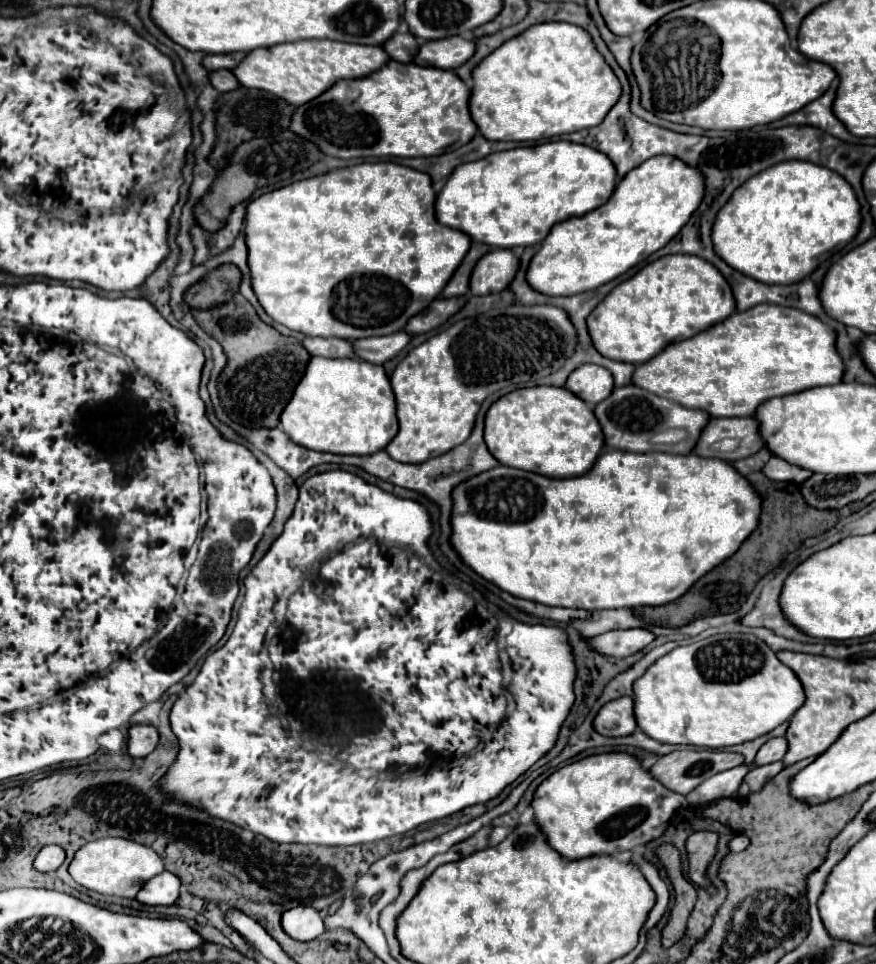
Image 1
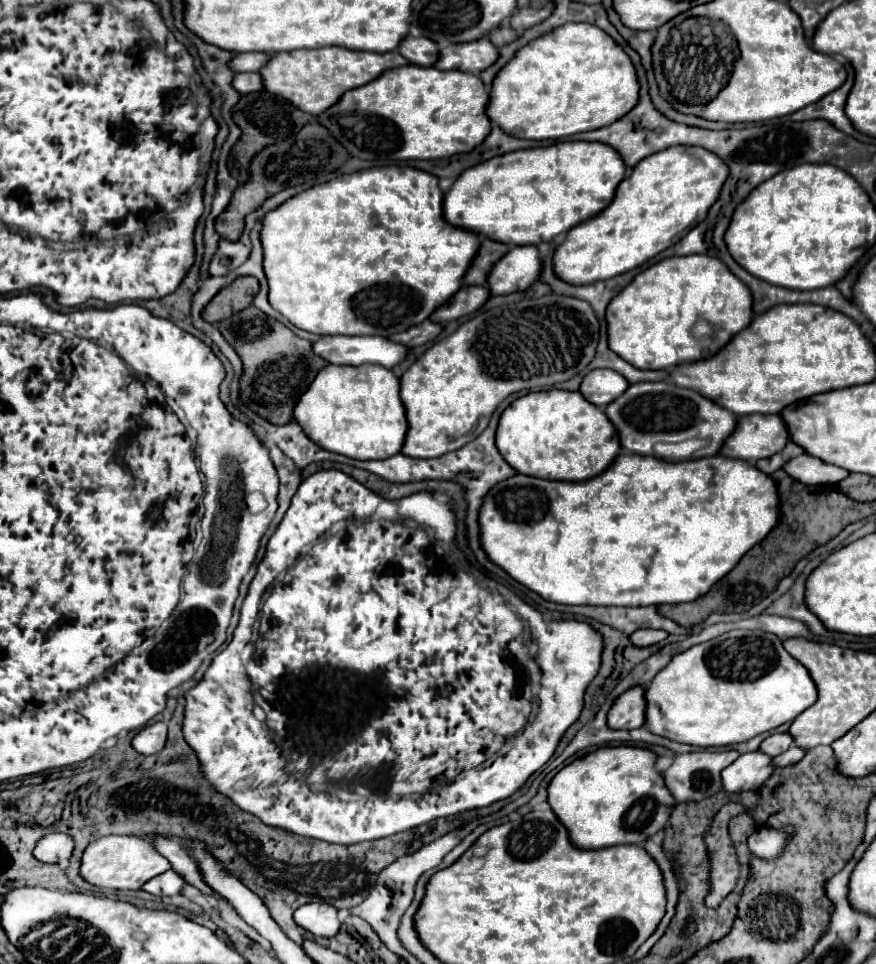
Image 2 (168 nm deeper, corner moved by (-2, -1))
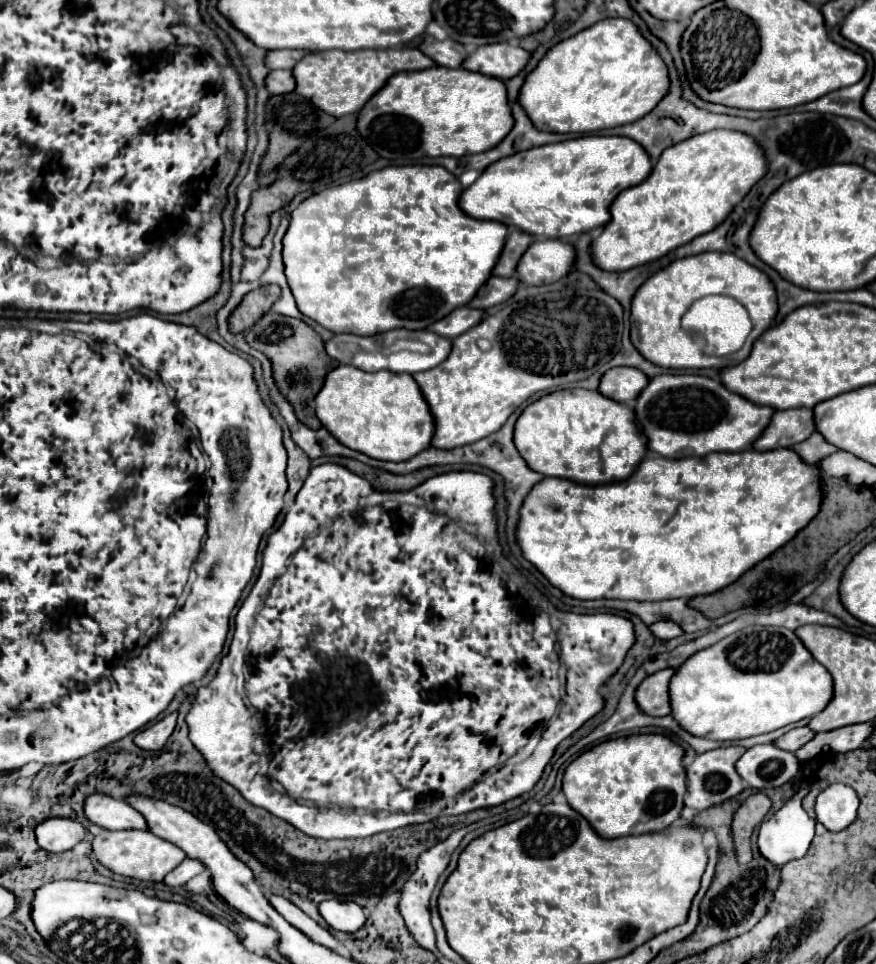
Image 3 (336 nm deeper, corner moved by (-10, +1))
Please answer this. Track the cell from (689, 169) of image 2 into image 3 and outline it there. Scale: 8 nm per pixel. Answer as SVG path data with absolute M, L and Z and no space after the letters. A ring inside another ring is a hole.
M716 129L668 147L646 181L624 189L614 199L612 221L592 243L596 265L626 271L660 259L694 237L716 229L766 171L764 149L756 145L754 137L740 131Z

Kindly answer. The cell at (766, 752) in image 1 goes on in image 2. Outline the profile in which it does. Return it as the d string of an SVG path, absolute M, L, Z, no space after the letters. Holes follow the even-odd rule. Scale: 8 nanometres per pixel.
M774 733L770 737L766 737L760 745L760 751L764 751L770 757L778 757L780 753L788 751L792 745L792 737L790 733Z

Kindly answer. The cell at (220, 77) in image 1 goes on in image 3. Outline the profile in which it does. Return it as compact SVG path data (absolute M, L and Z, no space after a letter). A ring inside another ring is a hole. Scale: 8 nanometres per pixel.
M272 71L266 77L266 85L272 95L284 95L284 93L292 93L296 89L292 71Z

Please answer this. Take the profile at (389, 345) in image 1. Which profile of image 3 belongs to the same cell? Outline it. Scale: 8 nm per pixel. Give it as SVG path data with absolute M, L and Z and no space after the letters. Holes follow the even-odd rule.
M460 307L460 309L456 309L456 311L452 311L448 317L436 321L434 325L430 325L428 329L432 329L434 333L438 333L438 335L442 335L442 337L454 339L454 337L462 335L464 331L476 327L476 325L482 321L482 315L484 315L484 311L480 311L480 309Z

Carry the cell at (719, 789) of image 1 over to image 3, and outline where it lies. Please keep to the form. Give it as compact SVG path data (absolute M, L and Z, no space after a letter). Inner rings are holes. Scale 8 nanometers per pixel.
M754 745L736 763L738 775L754 789L782 787L800 769L800 761L794 753L776 745Z

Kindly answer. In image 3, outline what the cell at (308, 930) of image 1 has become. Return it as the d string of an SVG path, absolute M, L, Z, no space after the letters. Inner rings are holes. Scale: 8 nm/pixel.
M338 899L324 901L320 905L320 913L330 927L344 933L352 933L360 929L360 925L364 925L366 921L364 909L352 901L338 901Z

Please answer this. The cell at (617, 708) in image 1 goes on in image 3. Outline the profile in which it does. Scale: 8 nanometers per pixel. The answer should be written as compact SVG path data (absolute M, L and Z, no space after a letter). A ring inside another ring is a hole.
M662 669L654 675L648 675L640 687L636 689L636 701L640 709L648 715L660 717L660 715L670 715L670 691L668 683L676 669Z

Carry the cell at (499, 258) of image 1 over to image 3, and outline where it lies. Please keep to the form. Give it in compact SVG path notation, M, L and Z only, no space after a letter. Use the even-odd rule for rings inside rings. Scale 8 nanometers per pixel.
M536 239L518 263L518 281L528 285L548 285L566 277L574 269L574 245L564 239Z

